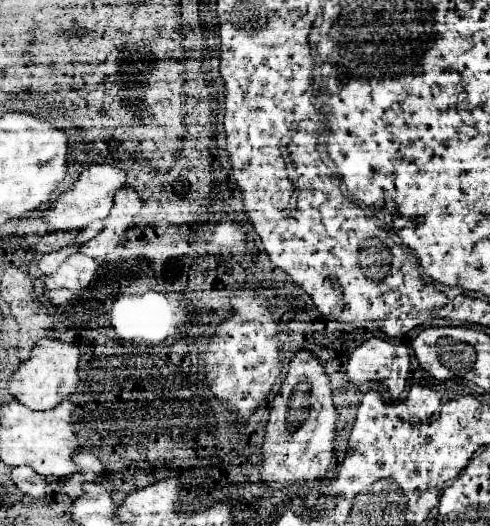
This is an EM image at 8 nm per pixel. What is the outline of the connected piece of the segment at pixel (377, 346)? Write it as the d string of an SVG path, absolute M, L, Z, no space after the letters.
M371 336L351 350L347 362L347 378L351 384L377 380L391 390L391 398L399 398L409 376L409 348L405 344L389 344Z

